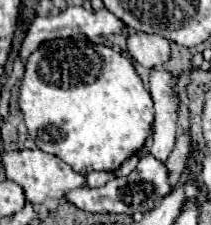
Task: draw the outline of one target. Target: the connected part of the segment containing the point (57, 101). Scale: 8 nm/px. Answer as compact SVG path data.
M85 37L45 41L29 55L19 87L19 109L29 137L37 147L57 155L81 175L91 171L115 171L125 159L143 147L153 125L153 99L143 87L131 61L111 47L93 45Z

